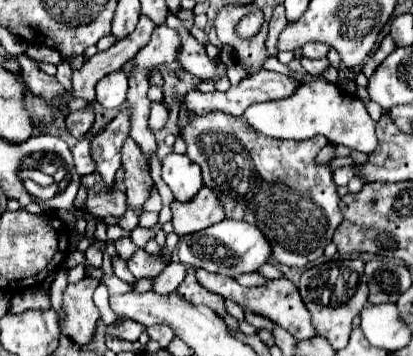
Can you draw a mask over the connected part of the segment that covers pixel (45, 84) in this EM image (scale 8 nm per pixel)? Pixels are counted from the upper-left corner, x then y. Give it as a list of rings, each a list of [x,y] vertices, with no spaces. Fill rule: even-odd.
[[[20,53],[16,59],[18,59],[20,67],[22,67],[22,79],[24,79],[24,83],[30,87],[32,93],[42,95],[42,97],[46,97],[46,99],[64,93],[64,87],[58,83],[58,79],[46,75],[46,73],[38,67],[38,61],[34,61],[32,57],[28,57],[26,53]]]

